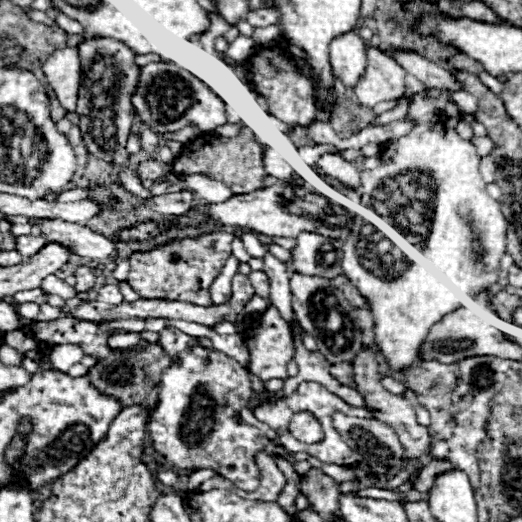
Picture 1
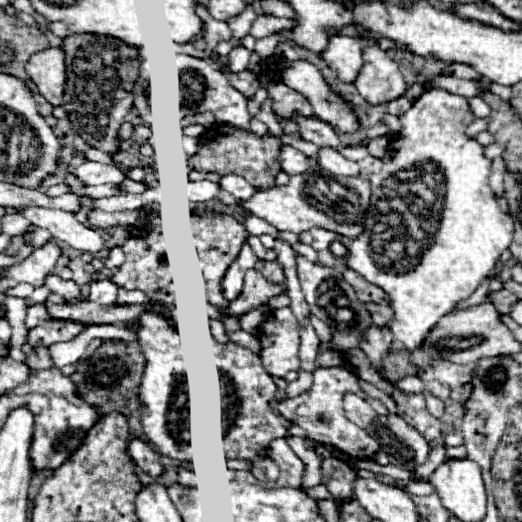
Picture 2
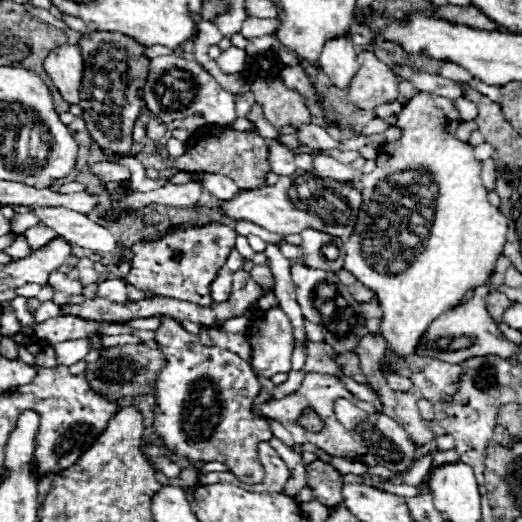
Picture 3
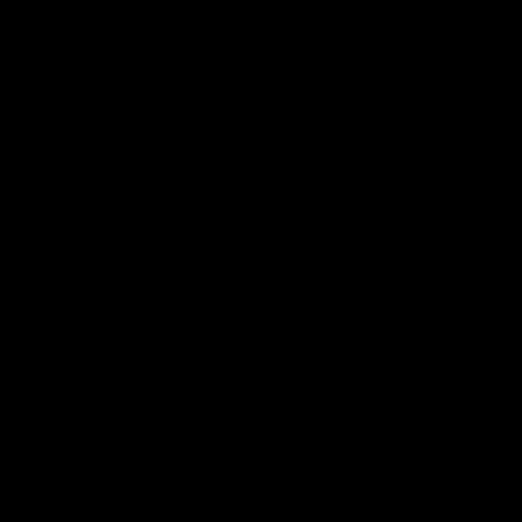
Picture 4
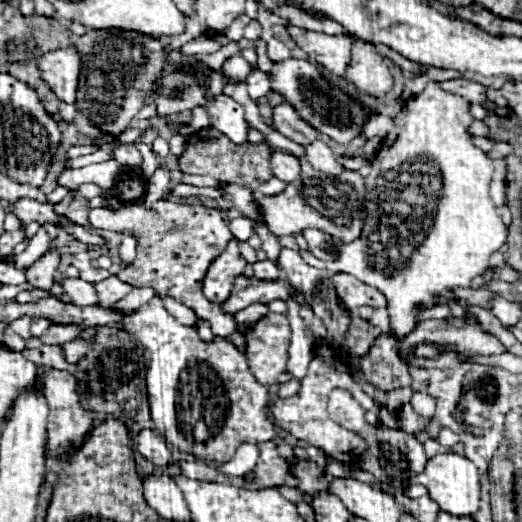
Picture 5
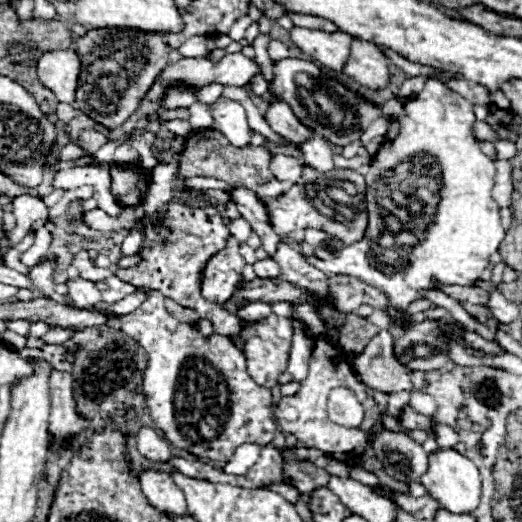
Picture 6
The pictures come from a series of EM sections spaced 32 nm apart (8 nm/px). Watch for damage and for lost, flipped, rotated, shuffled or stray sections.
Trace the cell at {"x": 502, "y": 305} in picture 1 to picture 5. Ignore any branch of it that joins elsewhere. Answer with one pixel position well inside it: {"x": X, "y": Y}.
{"x": 484, "y": 298}

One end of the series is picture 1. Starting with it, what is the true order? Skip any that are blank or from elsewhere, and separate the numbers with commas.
1, 3, 2, 5, 6

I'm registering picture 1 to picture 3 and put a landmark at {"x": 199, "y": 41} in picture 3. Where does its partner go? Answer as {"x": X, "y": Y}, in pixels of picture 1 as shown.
{"x": 206, "y": 32}

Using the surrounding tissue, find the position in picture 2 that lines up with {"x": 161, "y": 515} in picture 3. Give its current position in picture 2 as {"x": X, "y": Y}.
{"x": 149, "y": 517}

